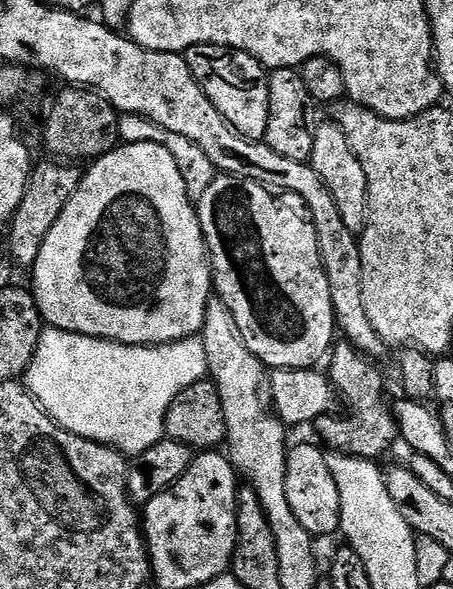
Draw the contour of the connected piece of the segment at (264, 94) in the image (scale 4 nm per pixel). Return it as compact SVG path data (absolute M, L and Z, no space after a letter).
M195 45L186 54L188 66L202 91L218 107L218 111L244 137L263 141L266 123L270 119L269 70L248 53L227 49L221 45Z

